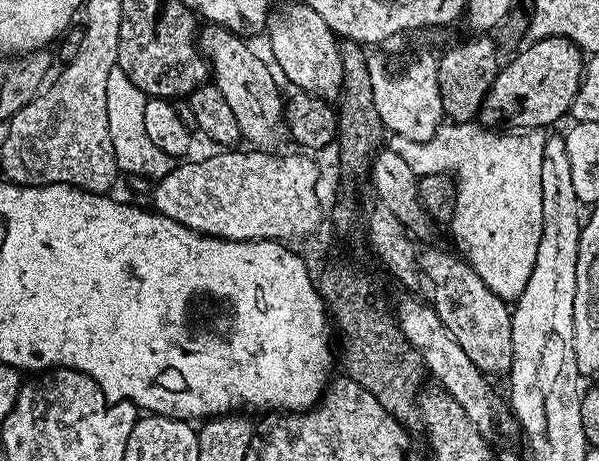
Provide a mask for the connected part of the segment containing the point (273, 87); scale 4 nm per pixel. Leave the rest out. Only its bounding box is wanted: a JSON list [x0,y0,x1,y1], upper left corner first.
[197,23,285,139]

